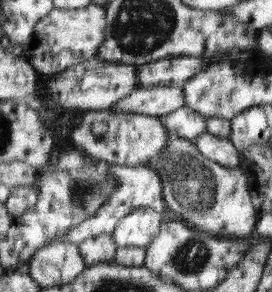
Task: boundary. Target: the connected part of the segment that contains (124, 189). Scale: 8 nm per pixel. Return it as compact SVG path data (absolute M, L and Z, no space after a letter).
M109 165L107 169L109 169L111 175L115 175L115 179L117 179L117 188L115 188L115 192L111 194L111 198L107 200L106 204L102 205L102 208L99 208L95 216L91 216L91 218L87 218L87 220L79 222L77 226L69 228L67 234L63 234L63 236L59 236L59 238L67 238L67 241L71 241L77 244L77 246L80 246L80 244L89 237L99 235L100 233L112 233L120 219L131 215L131 212L139 210L139 208L153 208L155 212L165 212L167 204L162 193L162 180L152 167L148 167L147 165L129 167Z

